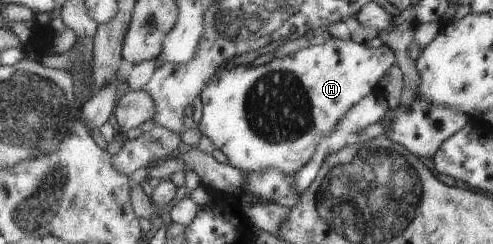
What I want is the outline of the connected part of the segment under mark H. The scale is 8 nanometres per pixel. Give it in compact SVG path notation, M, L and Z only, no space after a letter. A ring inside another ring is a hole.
M332 37L326 43L306 47L282 59L272 59L259 67L227 66L232 60L222 64L206 82L201 93L204 110L198 128L225 153L229 164L244 173L279 168L294 175L309 161L319 140L333 133L337 123L341 123L361 99L380 92L381 78L397 64L397 54L385 44L373 48Z

